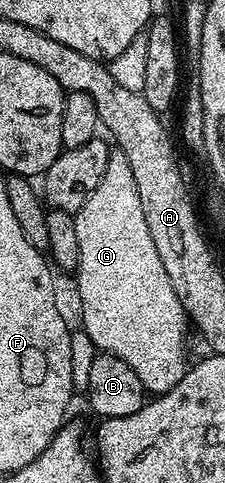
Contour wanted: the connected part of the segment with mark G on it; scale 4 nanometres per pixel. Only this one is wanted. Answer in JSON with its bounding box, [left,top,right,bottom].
[75,153,187,396]

